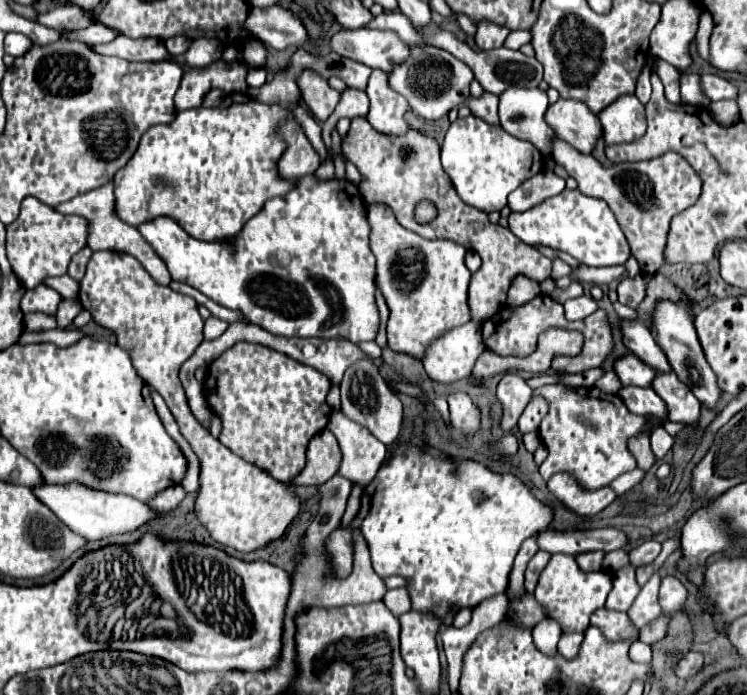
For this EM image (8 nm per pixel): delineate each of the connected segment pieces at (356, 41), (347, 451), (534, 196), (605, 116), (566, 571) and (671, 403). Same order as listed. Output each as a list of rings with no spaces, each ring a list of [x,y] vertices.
[[[338,30],[328,40],[332,52],[338,56],[362,62],[370,68],[390,70],[392,62],[408,58],[408,44],[404,44],[394,32],[386,30]]]
[[[341,411],[331,413],[326,427],[336,436],[342,450],[338,474],[362,488],[368,486],[384,462],[386,446],[372,438],[364,426],[348,420]]]
[[[554,172],[534,174],[508,196],[508,206],[512,212],[528,210],[528,208],[536,206],[538,202],[562,192],[564,188],[566,188],[566,182],[560,176],[556,176]]]
[[[626,94],[618,98],[618,102],[612,102],[612,106],[598,114],[598,120],[602,124],[602,138],[606,146],[632,142],[642,138],[646,130],[644,106],[634,94]]]
[[[552,554],[548,566],[542,570],[534,598],[542,604],[548,618],[560,622],[564,632],[584,632],[590,626],[590,616],[594,610],[602,608],[610,590],[614,574],[610,570],[582,572],[576,570],[576,560],[570,554]]]
[[[674,372],[670,374],[656,374],[652,388],[668,406],[668,420],[692,424],[700,416],[700,400],[678,380]]]

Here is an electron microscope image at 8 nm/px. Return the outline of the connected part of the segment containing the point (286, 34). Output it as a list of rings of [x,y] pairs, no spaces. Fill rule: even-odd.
[[[286,6],[252,8],[244,26],[274,50],[286,50],[290,46],[302,48],[310,40],[302,18]]]

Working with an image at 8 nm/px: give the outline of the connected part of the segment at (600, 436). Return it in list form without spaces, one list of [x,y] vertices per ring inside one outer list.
[[[558,382],[536,388],[534,396],[542,396],[548,402],[548,414],[538,428],[540,440],[548,450],[548,458],[540,466],[544,480],[556,472],[570,472],[584,488],[594,490],[608,486],[620,474],[636,468],[636,458],[628,450],[628,440],[646,432],[648,420],[630,414],[618,394],[604,394],[595,386],[574,388]]]

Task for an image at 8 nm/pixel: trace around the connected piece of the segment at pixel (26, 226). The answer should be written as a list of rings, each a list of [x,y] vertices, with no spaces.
[[[28,196],[21,203],[20,216],[6,228],[6,254],[14,274],[26,290],[40,286],[46,278],[64,276],[70,258],[78,254],[88,242],[88,220],[80,216],[64,216],[54,208],[42,204],[38,198]]]

